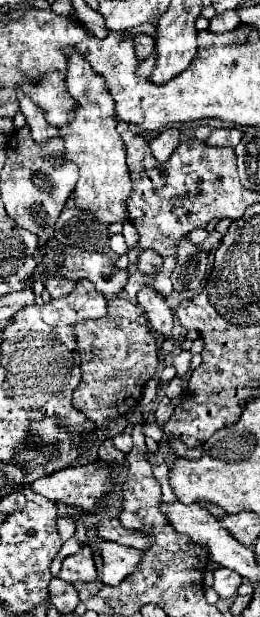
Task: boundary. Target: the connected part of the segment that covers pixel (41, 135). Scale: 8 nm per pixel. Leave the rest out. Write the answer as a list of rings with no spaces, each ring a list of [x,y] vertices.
[[[67,49],[67,87],[71,97],[77,97],[79,111],[75,111],[75,117],[71,121],[71,127],[63,129],[53,129],[49,123],[43,119],[43,111],[29,103],[29,99],[19,93],[19,105],[21,111],[27,119],[27,125],[31,129],[33,139],[37,145],[43,145],[49,137],[61,137],[65,141],[65,151],[59,155],[61,161],[73,161],[79,167],[79,181],[75,185],[75,205],[81,211],[87,211],[93,215],[93,219],[101,223],[125,223],[127,217],[127,199],[131,193],[131,181],[129,181],[129,171],[125,163],[125,145],[117,133],[117,121],[113,119],[113,97],[109,95],[103,77],[93,73],[91,65],[75,51]]]

